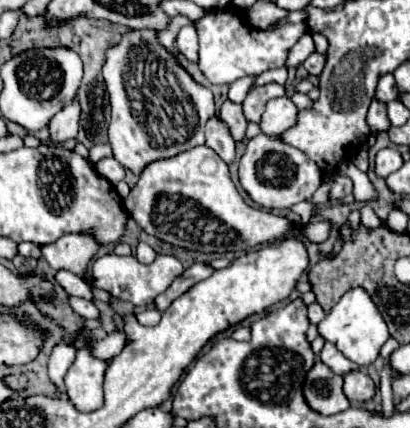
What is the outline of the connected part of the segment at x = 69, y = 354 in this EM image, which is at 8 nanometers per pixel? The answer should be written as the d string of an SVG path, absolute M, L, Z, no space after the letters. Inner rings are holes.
M59 344L53 348L53 354L49 358L49 378L57 386L59 392L65 392L63 378L65 378L69 366L73 364L73 360L75 360L75 348L73 346Z

